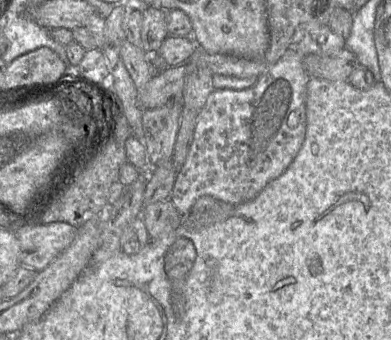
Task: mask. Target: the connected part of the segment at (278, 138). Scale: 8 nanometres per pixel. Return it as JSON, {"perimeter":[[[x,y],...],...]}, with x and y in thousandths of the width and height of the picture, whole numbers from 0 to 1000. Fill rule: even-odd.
{"perimeter":[[[806,65],[780,68],[757,85],[744,115],[744,126],[724,165],[706,185],[701,185],[683,212],[660,226],[657,244],[650,253],[621,265],[547,262],[547,268],[529,288],[522,315],[506,335],[491,424],[471,482],[453,503],[445,550],[432,582],[463,635],[478,632],[501,588],[517,576],[540,576],[560,591],[596,603],[645,588],[678,553],[688,535],[714,521],[739,491],[772,432],[783,397],[785,247],[795,226],[775,197],[775,174],[790,159],[847,162],[849,156],[862,156],[877,147],[880,141],[882,115],[875,106],[854,97],[839,74],[821,74]]]}

